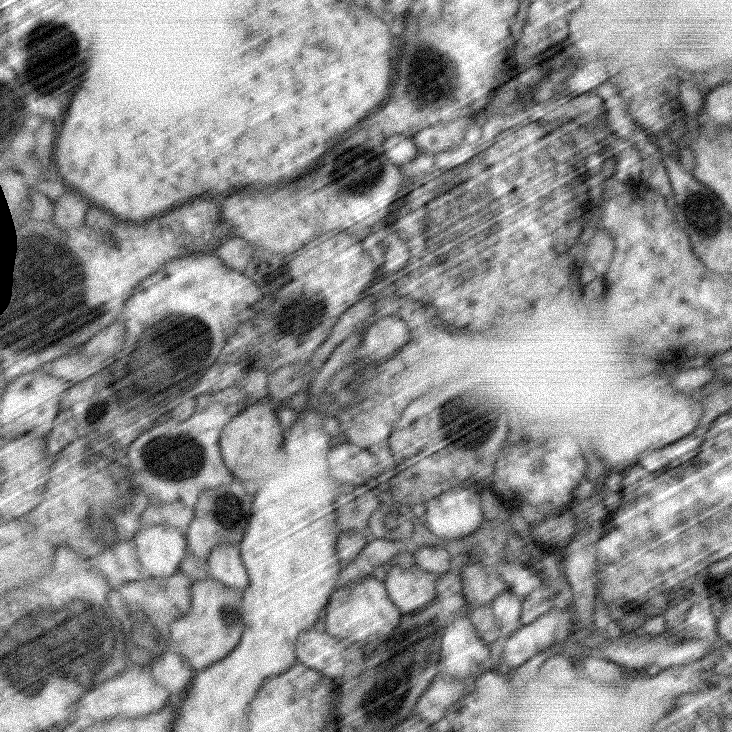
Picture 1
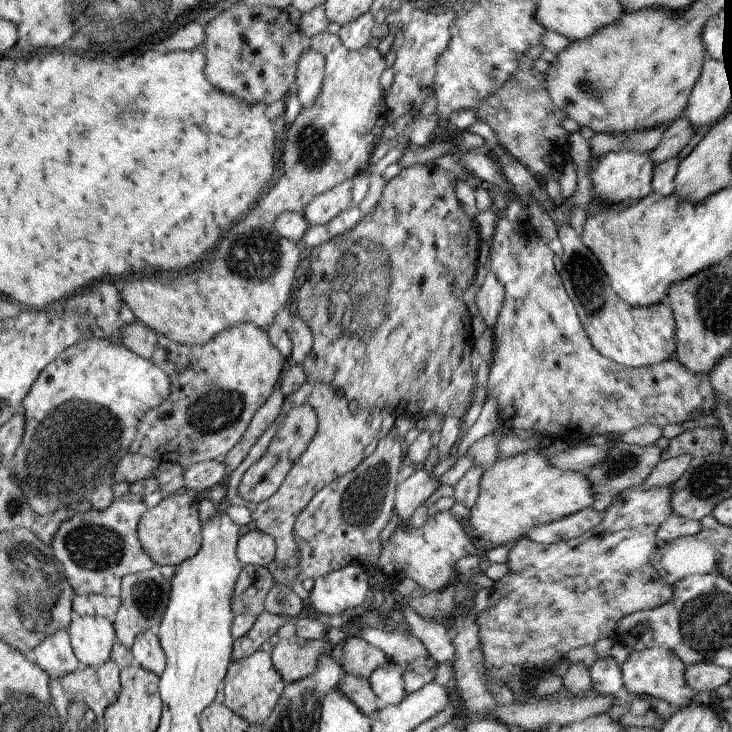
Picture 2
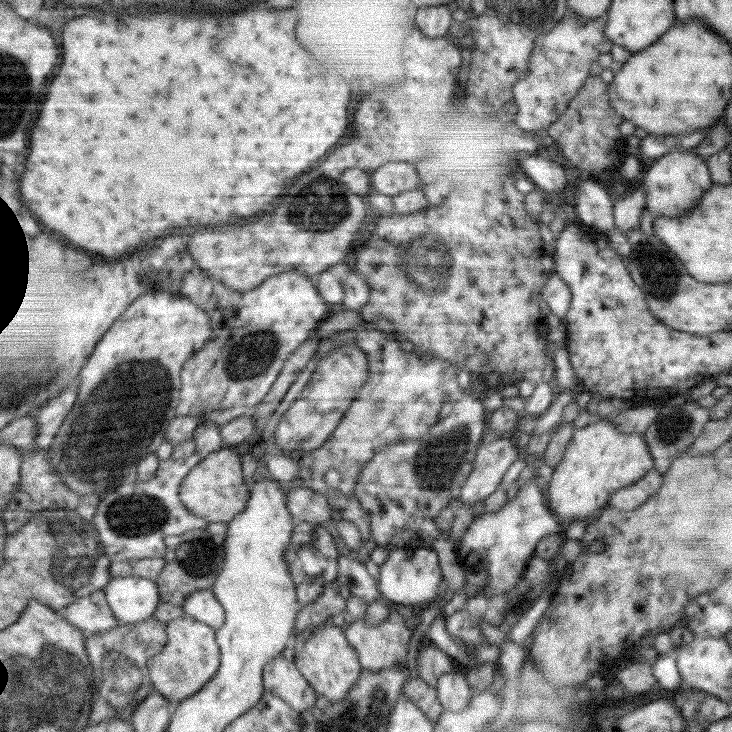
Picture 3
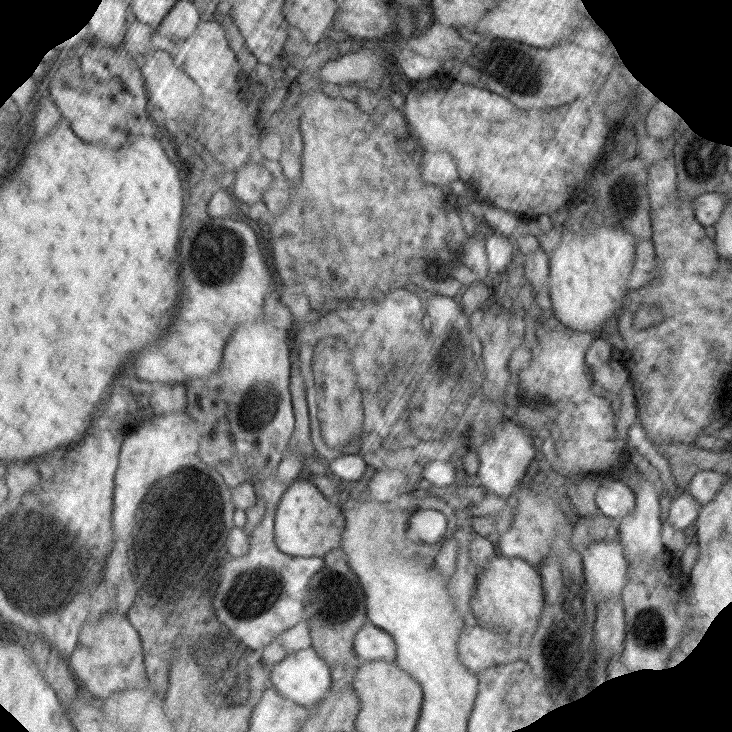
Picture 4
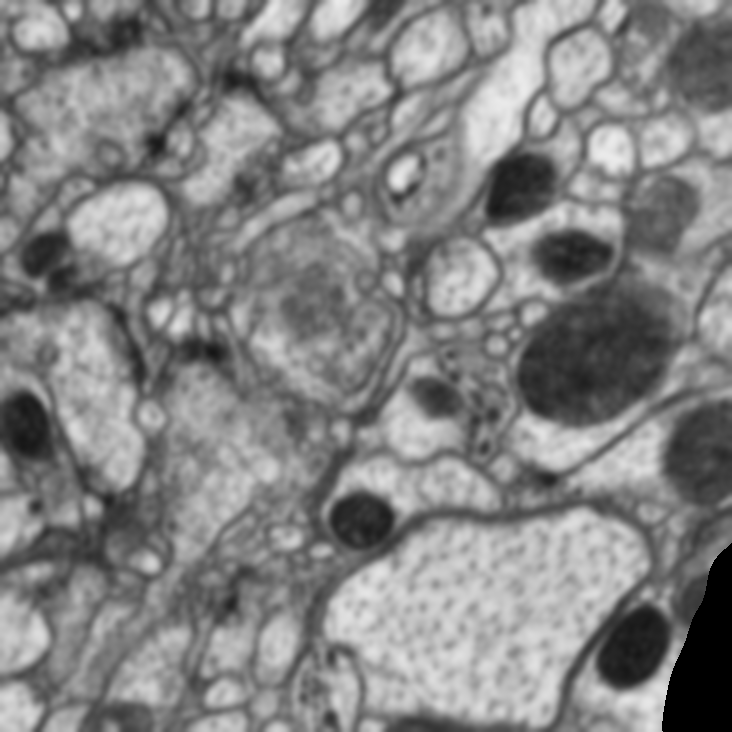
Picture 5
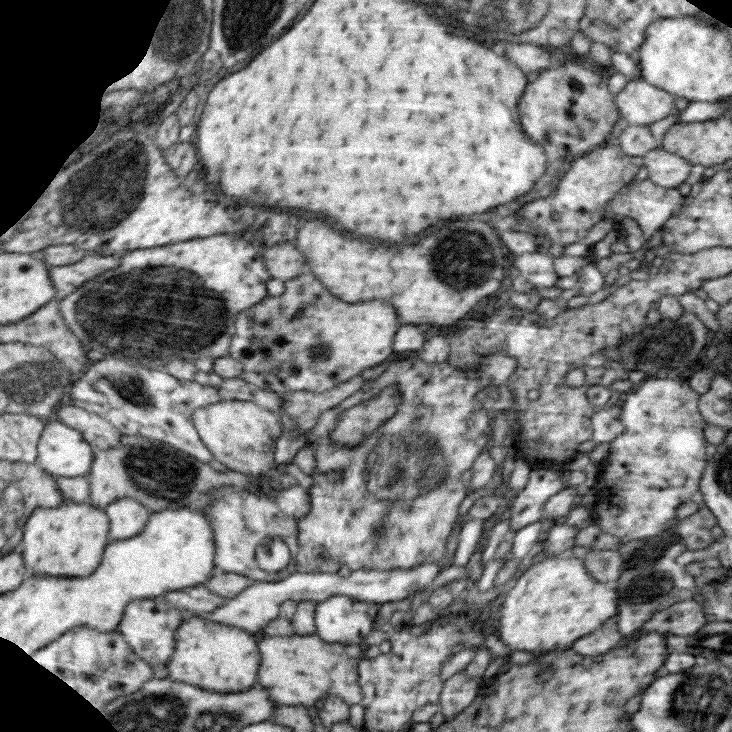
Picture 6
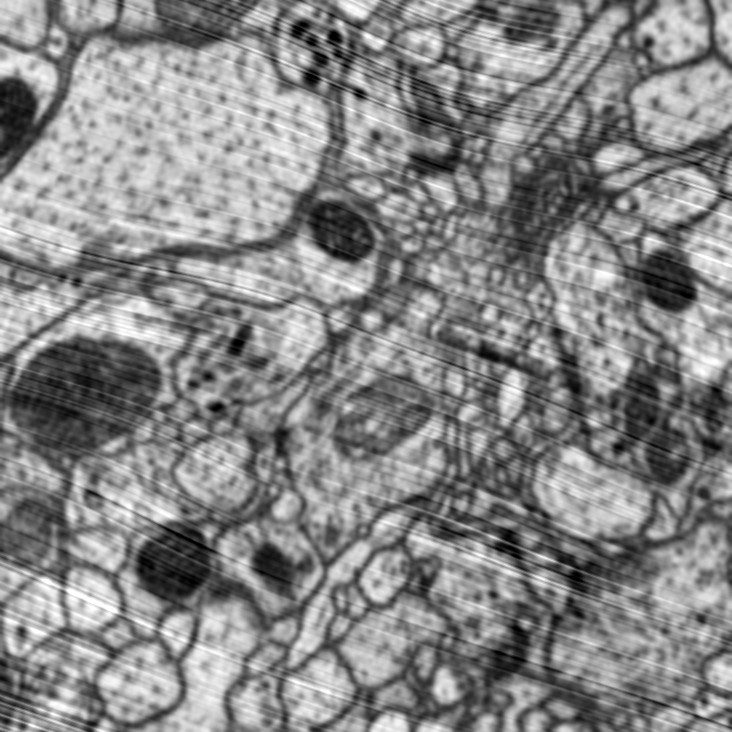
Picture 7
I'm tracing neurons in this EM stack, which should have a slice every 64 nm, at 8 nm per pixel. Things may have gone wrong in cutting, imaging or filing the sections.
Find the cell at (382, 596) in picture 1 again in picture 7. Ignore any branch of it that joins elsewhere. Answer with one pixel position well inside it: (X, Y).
(324, 690)

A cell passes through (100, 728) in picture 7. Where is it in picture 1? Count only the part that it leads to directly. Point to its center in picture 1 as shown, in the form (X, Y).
(174, 670)

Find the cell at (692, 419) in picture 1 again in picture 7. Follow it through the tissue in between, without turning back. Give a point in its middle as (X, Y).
(587, 499)

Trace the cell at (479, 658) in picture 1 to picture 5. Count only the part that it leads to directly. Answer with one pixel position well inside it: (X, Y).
(336, 10)

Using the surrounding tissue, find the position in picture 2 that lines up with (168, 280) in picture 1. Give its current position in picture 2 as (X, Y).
(73, 365)

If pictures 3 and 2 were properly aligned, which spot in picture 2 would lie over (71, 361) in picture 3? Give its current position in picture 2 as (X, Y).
(4, 397)

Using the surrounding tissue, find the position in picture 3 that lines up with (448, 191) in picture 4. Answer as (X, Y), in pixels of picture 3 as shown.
(544, 320)

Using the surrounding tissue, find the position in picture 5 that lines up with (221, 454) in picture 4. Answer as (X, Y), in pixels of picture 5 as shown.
(496, 395)

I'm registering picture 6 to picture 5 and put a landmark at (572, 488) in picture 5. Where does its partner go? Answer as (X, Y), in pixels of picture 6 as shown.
(231, 215)

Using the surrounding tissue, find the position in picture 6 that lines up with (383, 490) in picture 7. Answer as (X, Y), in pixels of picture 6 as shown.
(377, 548)

